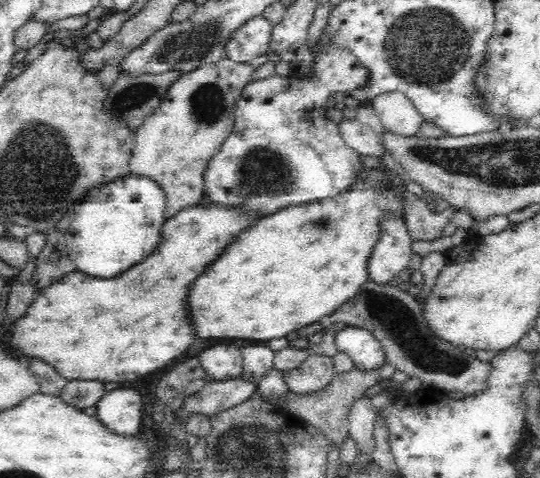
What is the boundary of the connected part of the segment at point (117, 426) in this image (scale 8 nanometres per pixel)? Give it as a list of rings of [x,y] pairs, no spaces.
[[[114,389],[97,401],[95,418],[119,435],[132,436],[140,430],[143,405],[145,401],[139,391]]]

